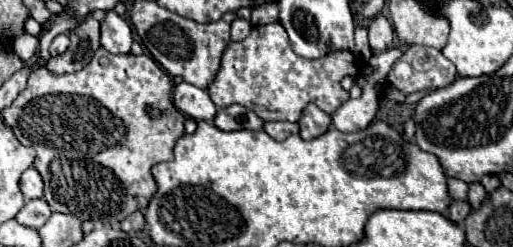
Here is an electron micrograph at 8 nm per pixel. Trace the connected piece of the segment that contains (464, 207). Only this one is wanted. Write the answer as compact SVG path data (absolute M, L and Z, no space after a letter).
M451 201L449 211L447 211L447 217L449 217L453 223L461 225L463 219L469 215L469 211L471 211L471 205L469 205L467 201Z

